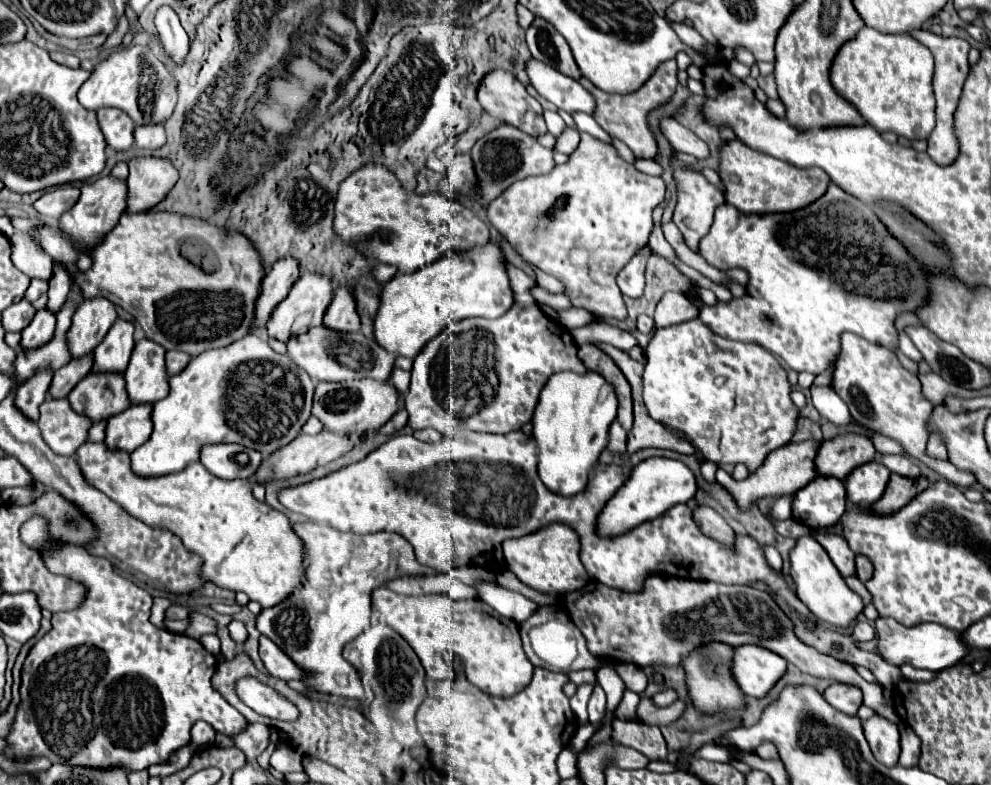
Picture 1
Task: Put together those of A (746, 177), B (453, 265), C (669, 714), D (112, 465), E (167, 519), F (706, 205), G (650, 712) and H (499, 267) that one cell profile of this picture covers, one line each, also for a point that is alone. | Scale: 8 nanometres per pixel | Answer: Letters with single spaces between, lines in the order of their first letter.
A
B H
C G
D E
F

